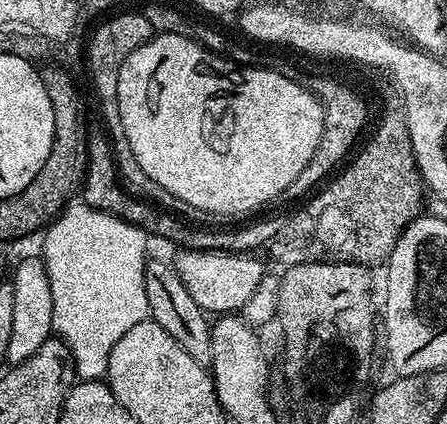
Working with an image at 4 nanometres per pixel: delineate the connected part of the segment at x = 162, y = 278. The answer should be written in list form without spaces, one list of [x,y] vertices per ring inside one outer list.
[[[150,259],[145,266],[145,289],[152,320],[163,326],[163,330],[167,330],[167,334],[171,334],[171,338],[175,338],[175,342],[179,342],[179,346],[183,346],[183,350],[195,358],[195,362],[212,365],[210,317],[199,306],[199,302],[187,294],[187,286],[183,278],[179,278],[176,267],[170,261],[168,264],[165,260]]]

